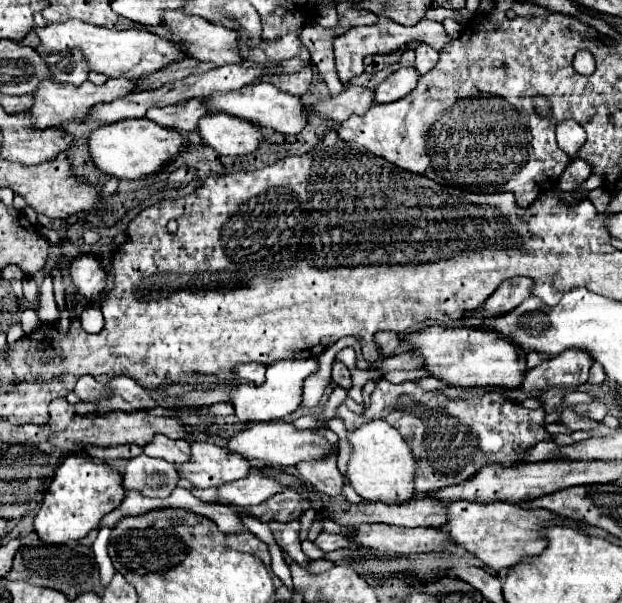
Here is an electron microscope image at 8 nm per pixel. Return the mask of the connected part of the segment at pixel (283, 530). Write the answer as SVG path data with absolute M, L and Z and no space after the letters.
M292 520L292 522L270 522L270 530L274 534L276 544L298 564L306 564L308 556L302 552L300 548L300 520Z

